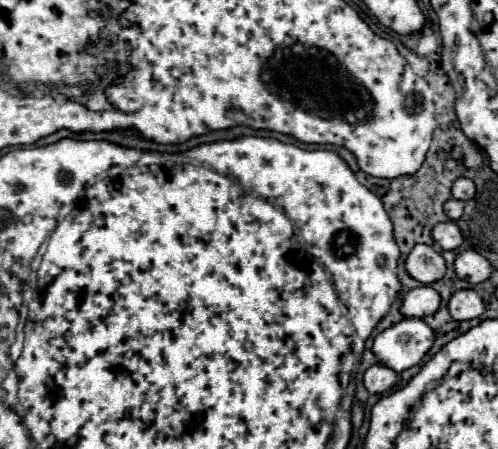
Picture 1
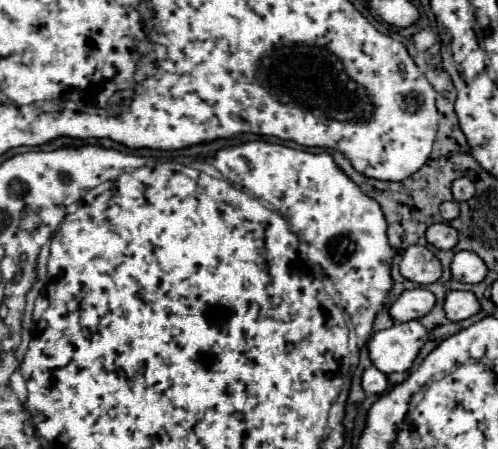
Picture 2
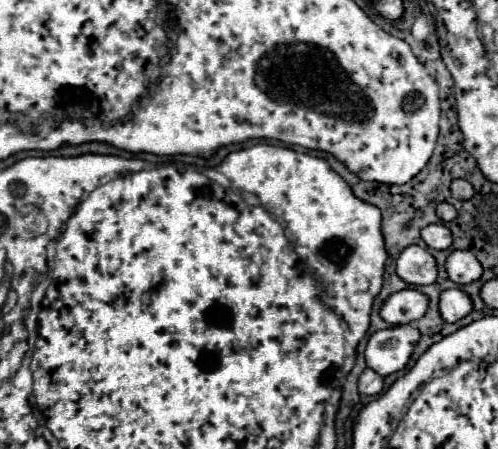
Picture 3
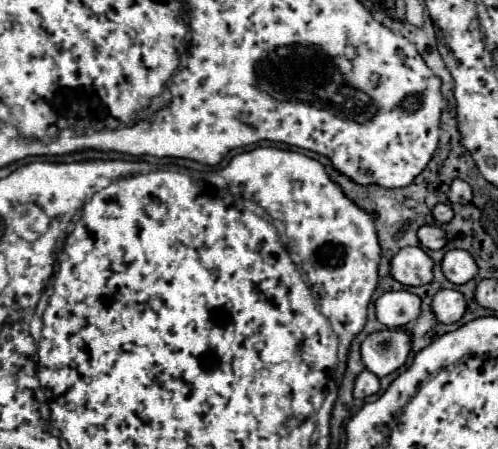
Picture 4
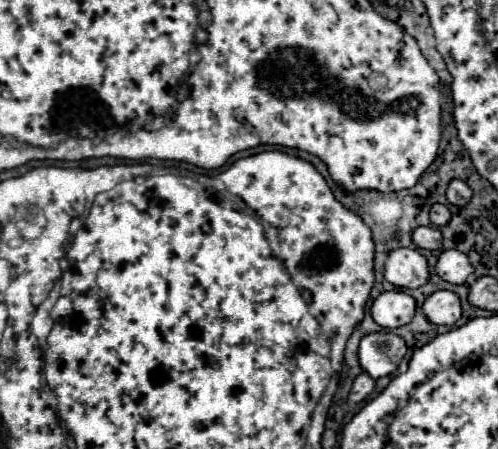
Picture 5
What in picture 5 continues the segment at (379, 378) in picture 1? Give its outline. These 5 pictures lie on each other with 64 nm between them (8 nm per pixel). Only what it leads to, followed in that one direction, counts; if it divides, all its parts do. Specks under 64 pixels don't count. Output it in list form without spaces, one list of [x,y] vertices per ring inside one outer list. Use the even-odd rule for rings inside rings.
[[[362,372],[356,376],[356,380],[352,384],[352,390],[348,394],[348,402],[362,402],[372,390],[374,390],[374,380]]]

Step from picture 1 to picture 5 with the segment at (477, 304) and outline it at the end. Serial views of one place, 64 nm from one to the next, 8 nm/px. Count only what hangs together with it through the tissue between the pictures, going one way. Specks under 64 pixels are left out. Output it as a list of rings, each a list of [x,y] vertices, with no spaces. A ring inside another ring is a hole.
[[[438,290],[430,294],[422,304],[422,312],[432,324],[446,324],[446,326],[454,324],[462,316],[458,296],[448,290]]]

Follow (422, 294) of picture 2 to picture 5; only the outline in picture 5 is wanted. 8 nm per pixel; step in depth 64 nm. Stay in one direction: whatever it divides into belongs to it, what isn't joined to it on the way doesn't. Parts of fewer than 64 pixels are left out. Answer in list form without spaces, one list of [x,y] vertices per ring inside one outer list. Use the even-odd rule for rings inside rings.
[[[400,290],[382,292],[372,302],[372,308],[370,308],[374,322],[386,330],[394,330],[408,324],[414,316],[414,310],[416,310],[414,298]]]

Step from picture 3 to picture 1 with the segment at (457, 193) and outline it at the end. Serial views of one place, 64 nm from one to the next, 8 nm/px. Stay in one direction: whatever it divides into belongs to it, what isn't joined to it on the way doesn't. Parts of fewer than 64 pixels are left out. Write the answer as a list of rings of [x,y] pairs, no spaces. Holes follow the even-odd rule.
[[[458,178],[452,186],[452,196],[456,200],[462,200],[462,202],[470,200],[474,196],[474,192],[476,192],[476,188],[474,188],[474,182],[470,178]]]

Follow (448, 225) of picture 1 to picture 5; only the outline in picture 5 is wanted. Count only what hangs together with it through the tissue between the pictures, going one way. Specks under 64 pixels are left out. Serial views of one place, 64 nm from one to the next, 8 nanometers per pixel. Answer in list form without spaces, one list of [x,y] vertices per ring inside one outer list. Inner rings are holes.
[[[418,226],[412,232],[412,242],[414,242],[416,248],[440,250],[440,246],[442,246],[442,234],[434,226]]]

